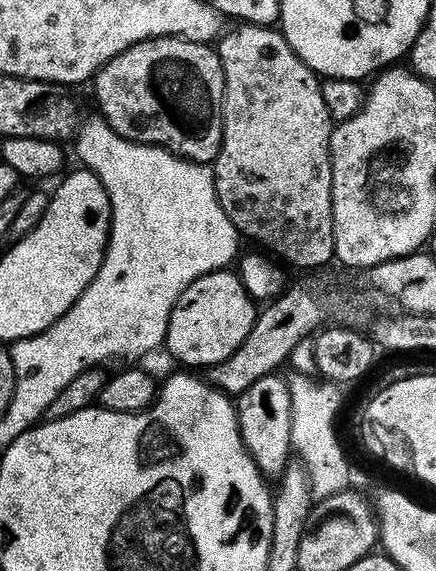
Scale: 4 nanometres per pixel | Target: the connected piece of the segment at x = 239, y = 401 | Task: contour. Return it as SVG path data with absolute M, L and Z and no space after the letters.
M274 373L259 377L255 385L249 386L235 399L241 440L261 474L266 477L281 476L291 462L291 393L288 382L279 376Z

